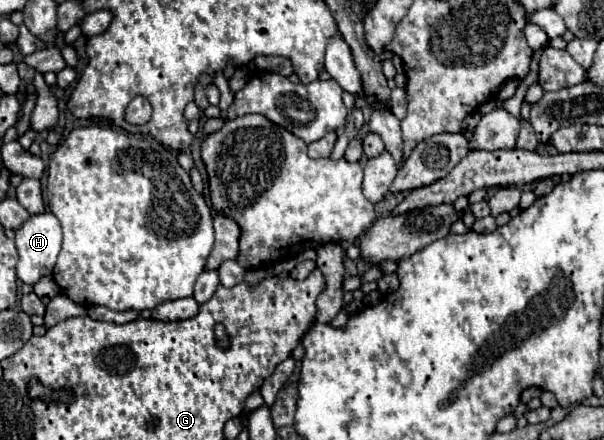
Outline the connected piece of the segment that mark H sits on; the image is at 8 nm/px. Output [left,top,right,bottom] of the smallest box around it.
[16,211,62,285]

